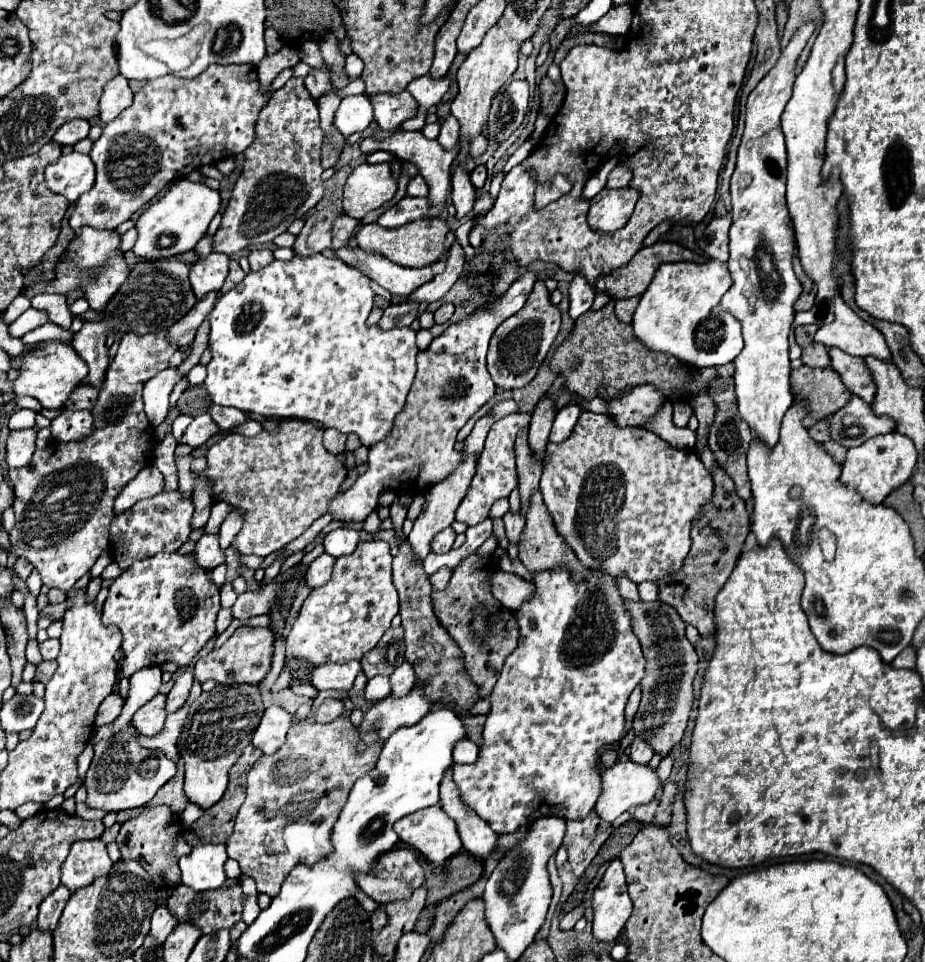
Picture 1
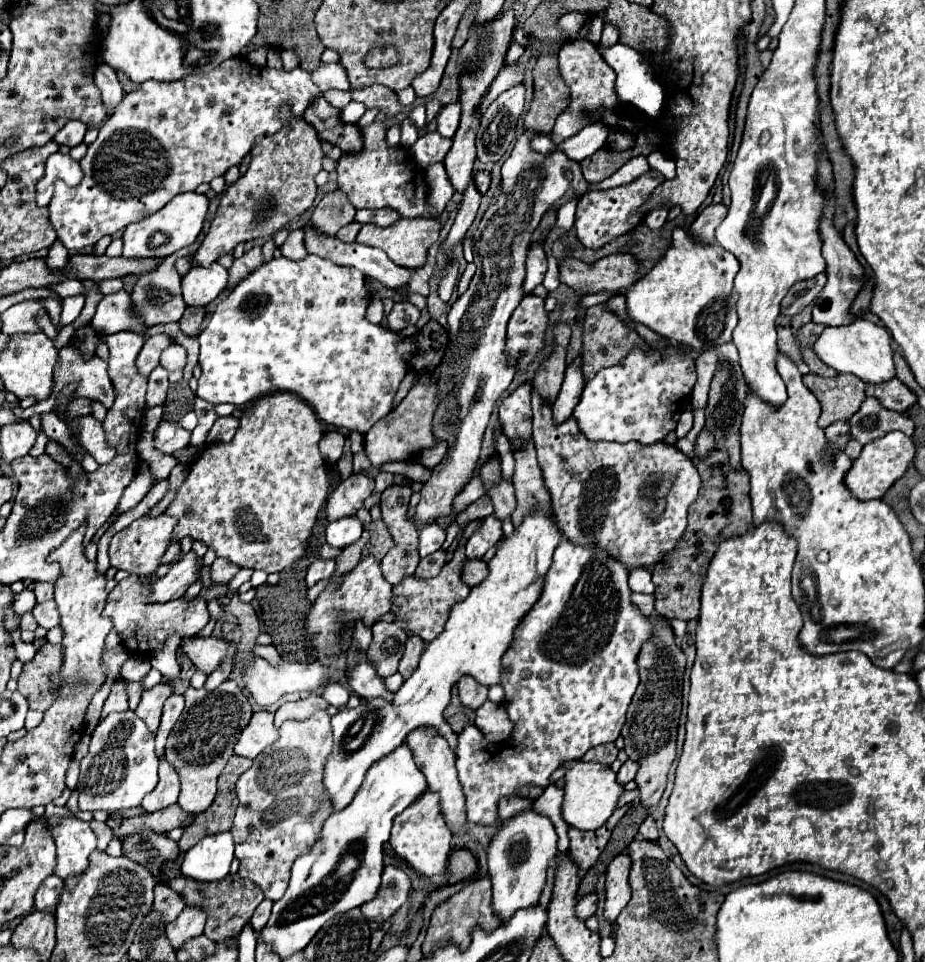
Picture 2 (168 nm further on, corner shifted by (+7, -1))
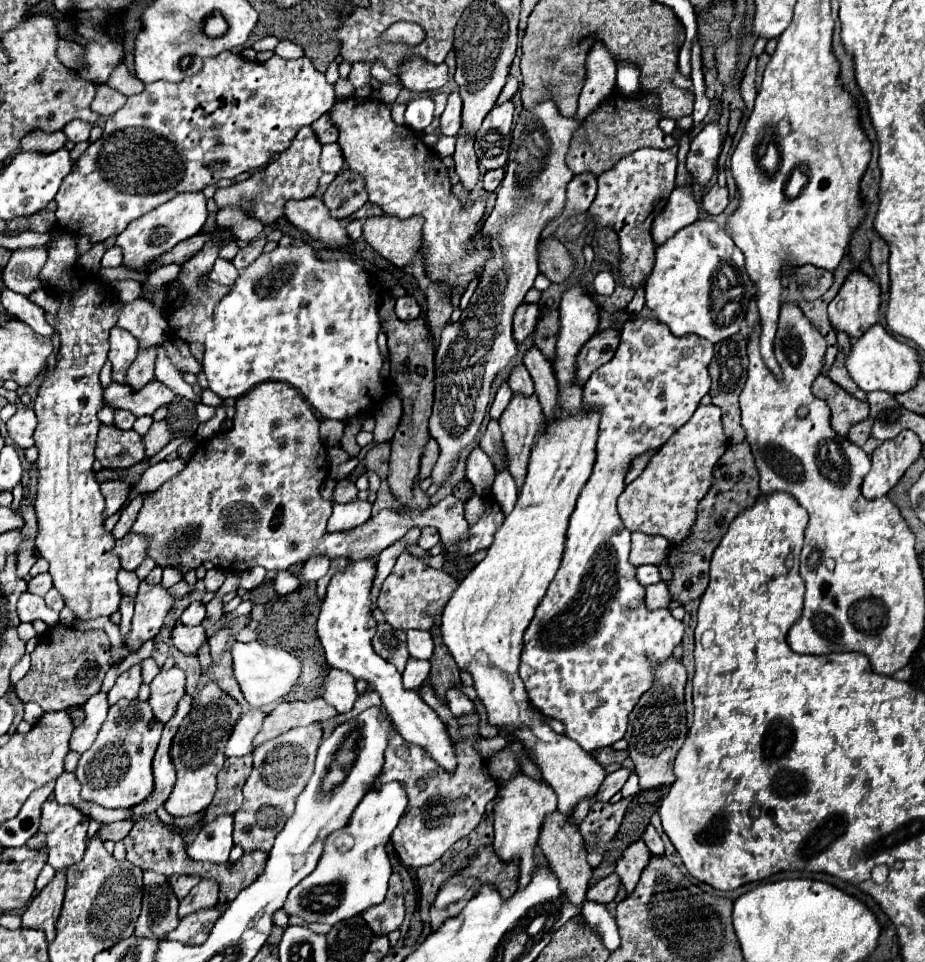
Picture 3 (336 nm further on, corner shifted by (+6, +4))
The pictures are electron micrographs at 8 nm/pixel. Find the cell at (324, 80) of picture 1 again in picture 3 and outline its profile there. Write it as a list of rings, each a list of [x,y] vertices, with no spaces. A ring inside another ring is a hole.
[[[328,114],[320,116],[320,120],[316,120],[312,124],[312,130],[316,134],[316,138],[322,142],[322,144],[328,144],[328,142],[336,142],[338,140],[338,128],[334,128],[332,120]]]

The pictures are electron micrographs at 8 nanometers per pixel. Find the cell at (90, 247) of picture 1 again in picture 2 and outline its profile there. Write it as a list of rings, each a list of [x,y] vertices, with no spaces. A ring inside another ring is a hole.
[[[127,291],[105,295],[97,305],[91,327],[101,335],[119,331],[137,331],[143,337],[147,335],[147,327],[143,325],[143,321],[139,321],[139,317],[135,317],[135,309],[131,309],[131,295]]]

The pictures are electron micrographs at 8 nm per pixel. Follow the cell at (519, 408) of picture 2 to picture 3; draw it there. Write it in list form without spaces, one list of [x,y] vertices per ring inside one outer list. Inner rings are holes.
[[[516,364],[510,372],[510,380],[508,386],[514,394],[524,394],[524,396],[532,396],[534,394],[534,384],[532,378],[528,374],[528,370],[524,368],[524,364]]]

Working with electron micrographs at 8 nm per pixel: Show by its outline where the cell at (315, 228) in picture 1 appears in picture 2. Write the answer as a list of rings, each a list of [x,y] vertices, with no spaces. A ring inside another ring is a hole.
[[[341,189],[329,191],[311,215],[311,225],[327,235],[335,235],[341,227],[349,225],[355,217],[355,207],[347,201]]]

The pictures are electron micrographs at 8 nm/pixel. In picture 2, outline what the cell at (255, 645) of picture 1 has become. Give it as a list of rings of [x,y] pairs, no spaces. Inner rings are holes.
[[[185,637],[181,641],[181,651],[191,659],[191,663],[205,673],[213,673],[227,655],[229,643],[217,637]]]

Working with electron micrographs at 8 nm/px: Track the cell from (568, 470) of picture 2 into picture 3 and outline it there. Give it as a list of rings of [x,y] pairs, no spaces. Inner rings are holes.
[[[532,348],[524,356],[524,366],[528,368],[528,372],[530,372],[532,380],[534,380],[534,394],[538,396],[544,418],[556,416],[556,412],[560,410],[560,404],[556,402],[558,382],[556,382],[552,364],[540,354],[538,348]]]

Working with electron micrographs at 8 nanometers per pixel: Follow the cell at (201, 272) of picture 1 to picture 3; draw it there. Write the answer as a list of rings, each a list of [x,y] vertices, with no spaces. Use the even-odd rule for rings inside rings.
[[[218,258],[216,264],[214,264],[214,268],[208,274],[204,274],[202,278],[204,278],[204,282],[210,280],[210,282],[218,282],[218,284],[232,286],[236,282],[236,278],[238,278],[238,270],[234,268],[234,264],[230,260]]]

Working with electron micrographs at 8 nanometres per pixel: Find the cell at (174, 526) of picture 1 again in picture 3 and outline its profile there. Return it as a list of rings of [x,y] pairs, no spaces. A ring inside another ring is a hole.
[[[128,532],[124,538],[116,540],[116,544],[112,548],[112,554],[116,554],[120,558],[122,568],[136,570],[140,566],[140,562],[146,558],[148,544],[150,544],[148,536]]]

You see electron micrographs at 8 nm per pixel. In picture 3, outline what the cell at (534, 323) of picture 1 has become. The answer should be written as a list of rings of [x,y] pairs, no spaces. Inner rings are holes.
[[[520,304],[516,308],[516,316],[514,316],[514,340],[516,342],[522,342],[526,340],[536,324],[538,324],[538,318],[540,318],[540,306],[538,304]]]

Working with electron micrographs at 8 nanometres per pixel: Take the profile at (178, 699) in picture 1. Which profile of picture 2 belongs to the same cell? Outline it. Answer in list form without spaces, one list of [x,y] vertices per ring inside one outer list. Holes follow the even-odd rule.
[[[171,695],[163,707],[163,717],[161,717],[161,725],[157,729],[157,737],[155,737],[155,753],[157,757],[163,757],[165,755],[165,743],[167,743],[167,737],[171,733],[171,729],[175,727],[175,721],[179,719],[181,711],[183,711],[185,703],[183,703],[183,697],[181,695]]]

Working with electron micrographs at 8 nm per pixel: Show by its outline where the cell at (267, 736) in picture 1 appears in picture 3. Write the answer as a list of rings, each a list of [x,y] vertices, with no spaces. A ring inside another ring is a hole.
[[[262,710],[246,712],[238,720],[236,728],[232,730],[232,736],[226,744],[226,756],[246,756],[246,754],[250,754],[252,752],[252,740],[260,732],[264,718],[266,718],[266,714]]]

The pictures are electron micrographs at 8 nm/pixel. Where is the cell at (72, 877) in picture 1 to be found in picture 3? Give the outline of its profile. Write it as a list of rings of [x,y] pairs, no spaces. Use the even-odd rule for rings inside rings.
[[[46,800],[42,806],[42,822],[40,832],[46,834],[48,840],[48,864],[54,870],[64,870],[84,856],[86,844],[88,844],[88,816],[84,816],[74,806],[60,806],[54,800]]]

